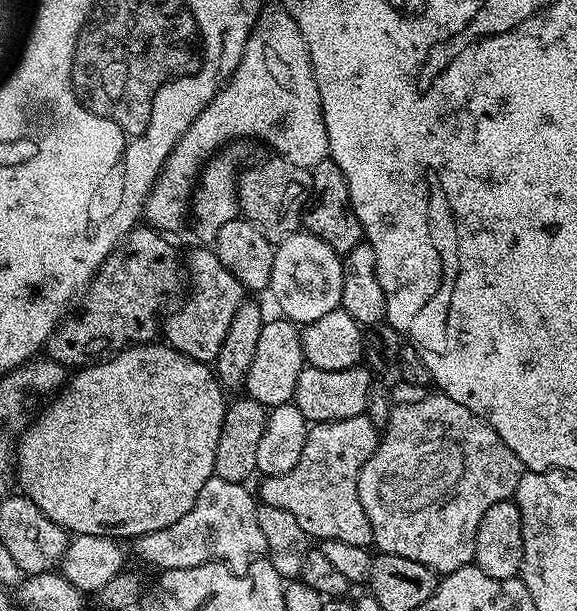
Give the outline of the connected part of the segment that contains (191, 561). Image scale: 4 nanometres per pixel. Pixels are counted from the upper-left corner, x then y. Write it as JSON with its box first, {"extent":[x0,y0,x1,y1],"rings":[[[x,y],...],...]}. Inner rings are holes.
{"extent":[133,476,266,571],"rings":[[[213,476],[204,483],[200,490],[200,495],[196,495],[196,503],[192,503],[192,511],[172,527],[164,527],[160,531],[145,533],[133,538],[134,553],[146,565],[155,565],[155,570],[163,569],[191,569],[200,567],[209,561],[219,561],[222,565],[227,565],[235,571],[245,571],[245,569],[256,560],[259,560],[266,553],[266,543],[264,534],[260,531],[260,524],[257,522],[256,497],[253,492],[246,490],[247,486],[241,481],[229,481]]]}

